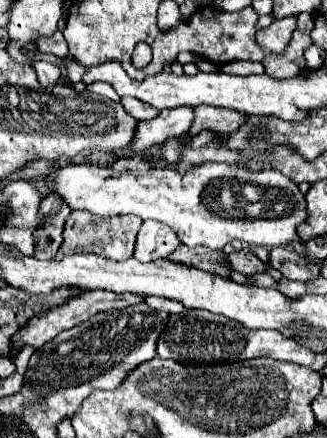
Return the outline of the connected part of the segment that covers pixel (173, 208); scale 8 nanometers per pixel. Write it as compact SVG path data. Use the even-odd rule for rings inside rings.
M69 163L49 173L45 183L49 193L61 197L73 211L89 211L99 217L137 215L141 219L157 219L173 227L179 241L189 247L203 245L207 249L223 249L233 239L269 249L287 245L299 241L295 227L307 217L305 195L301 195L299 187L289 177L275 169L255 173L241 165L205 163L181 175L175 169L117 173L111 167ZM249 187L259 189L257 197L247 197ZM207 205L221 205L221 215Z

